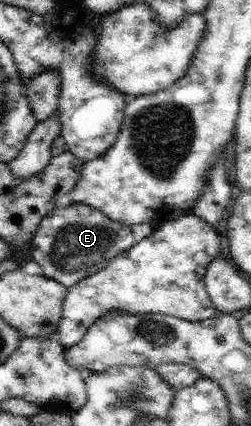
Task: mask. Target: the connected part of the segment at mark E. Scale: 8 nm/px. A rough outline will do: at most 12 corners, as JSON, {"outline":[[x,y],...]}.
{"outline":[[85,203],[54,207],[31,241],[70,288],[153,233]]}

